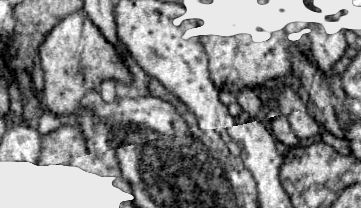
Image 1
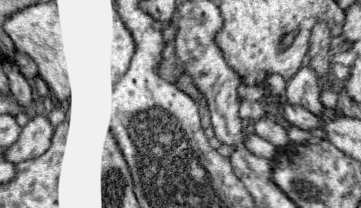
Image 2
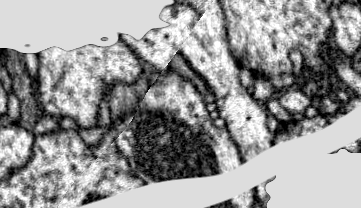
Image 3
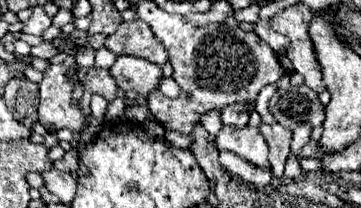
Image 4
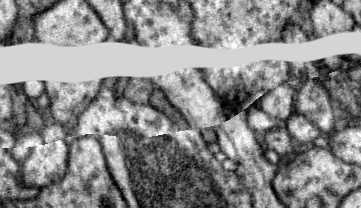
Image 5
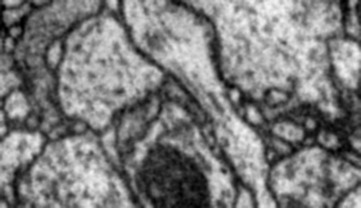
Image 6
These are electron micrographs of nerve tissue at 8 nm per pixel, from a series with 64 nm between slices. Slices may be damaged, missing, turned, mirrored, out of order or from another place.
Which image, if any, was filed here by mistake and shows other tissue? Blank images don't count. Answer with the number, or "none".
4

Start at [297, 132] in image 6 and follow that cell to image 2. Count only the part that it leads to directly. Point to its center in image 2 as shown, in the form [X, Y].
[299, 117]

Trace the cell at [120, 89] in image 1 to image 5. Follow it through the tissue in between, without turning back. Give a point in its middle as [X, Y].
[139, 89]

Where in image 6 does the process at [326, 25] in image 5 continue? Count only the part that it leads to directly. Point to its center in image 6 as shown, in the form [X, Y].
[347, 55]

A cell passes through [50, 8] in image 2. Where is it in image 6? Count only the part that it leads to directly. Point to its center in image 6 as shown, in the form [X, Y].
[103, 72]

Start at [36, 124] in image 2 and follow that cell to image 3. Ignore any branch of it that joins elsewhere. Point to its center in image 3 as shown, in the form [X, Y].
[12, 149]

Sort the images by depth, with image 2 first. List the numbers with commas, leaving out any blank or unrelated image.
2, 5, 1, 3, 6

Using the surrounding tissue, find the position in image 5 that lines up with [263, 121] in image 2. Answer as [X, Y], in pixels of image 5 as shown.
[269, 132]

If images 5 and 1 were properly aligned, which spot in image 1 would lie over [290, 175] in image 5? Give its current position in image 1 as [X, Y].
[292, 167]

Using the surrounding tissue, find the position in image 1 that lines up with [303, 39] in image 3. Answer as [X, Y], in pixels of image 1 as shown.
[284, 66]

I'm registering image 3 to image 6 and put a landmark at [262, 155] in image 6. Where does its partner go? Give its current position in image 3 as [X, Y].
[266, 126]

